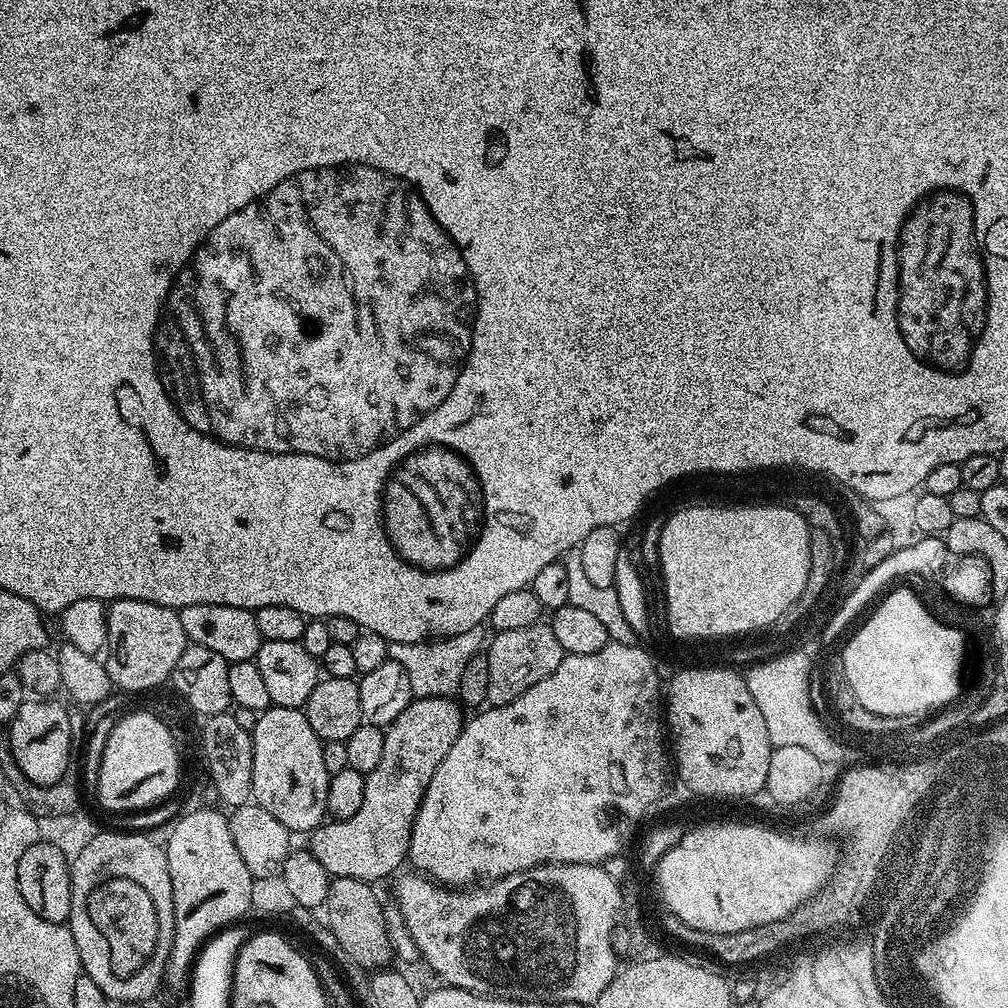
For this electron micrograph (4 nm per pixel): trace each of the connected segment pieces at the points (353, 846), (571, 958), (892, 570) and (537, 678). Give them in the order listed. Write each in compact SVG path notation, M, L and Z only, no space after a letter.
M421 696L413 698L410 706L384 729L382 762L365 775L366 798L362 798L358 814L345 820L332 820L311 833L310 851L326 866L329 877L377 882L408 860L412 827L426 786L430 786L434 770L438 770L450 746L454 746L465 723L465 709L453 697Z
M539 864L530 870L515 872L500 880L493 880L483 886L472 886L467 890L453 890L451 887L437 884L435 880L423 874L411 874L400 880L396 888L395 907L399 908L402 918L408 927L408 933L416 943L417 953L441 976L445 985L470 990L480 996L499 996L505 1000L539 1000L548 1004L584 1004L591 1006L610 986L618 971L618 957L612 945L612 935L618 925L618 917L622 912L620 902L621 885L599 864Z
M926 536L917 539L917 541L917 544L912 544L909 548L897 547L892 556L886 558L886 562L869 568L867 574L861 578L853 592L846 597L840 608L833 614L828 625L823 628L822 636L825 636L828 640L837 639L841 635L840 624L844 625L844 620L852 624L848 619L848 612L852 612L852 608L867 609L873 601L883 597L893 586L908 586L908 590L914 594L914 598L925 602L931 602L935 598L936 592L938 596L942 588L944 570L950 560L948 545L939 536Z
M541 622L522 626L518 630L495 633L487 645L486 655L490 662L488 704L493 708L501 708L514 702L514 698L526 694L534 682L542 682L542 678L554 674L566 654L562 646L558 646L558 638L554 638L551 623Z

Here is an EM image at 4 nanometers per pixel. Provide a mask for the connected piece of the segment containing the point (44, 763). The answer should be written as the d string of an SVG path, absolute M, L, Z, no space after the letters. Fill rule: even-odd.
M26 702L18 710L18 714L10 721L12 728L6 737L11 748L14 762L22 774L32 784L47 786L54 784L67 774L67 768L73 763L74 751L71 748L69 709L52 702Z

